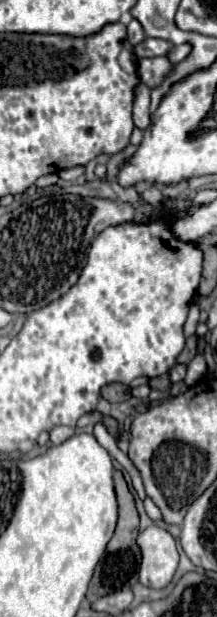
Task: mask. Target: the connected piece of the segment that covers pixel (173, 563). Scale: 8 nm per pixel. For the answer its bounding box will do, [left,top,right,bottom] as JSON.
[137,525,179,589]

